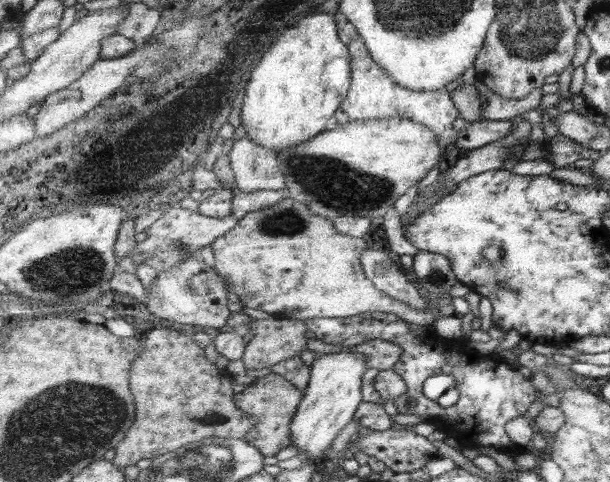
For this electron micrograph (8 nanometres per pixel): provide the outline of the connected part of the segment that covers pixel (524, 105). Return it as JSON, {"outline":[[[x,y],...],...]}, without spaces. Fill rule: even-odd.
{"outline":[[[477,80],[473,85],[479,89],[483,97],[483,116],[482,119],[490,121],[510,121],[520,114],[528,111],[536,111],[541,106],[542,90],[536,88],[534,92],[530,92],[528,96],[520,100],[507,100],[494,92],[484,81]]]}

